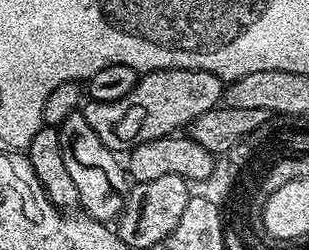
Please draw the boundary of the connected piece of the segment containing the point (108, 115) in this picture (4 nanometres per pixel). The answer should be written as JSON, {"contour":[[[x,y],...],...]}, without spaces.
{"contour":[[[154,69],[145,72],[139,78],[127,95],[117,101],[89,100],[88,106],[82,109],[86,123],[94,127],[94,135],[106,143],[114,151],[120,149],[131,150],[133,146],[142,141],[149,141],[155,137],[166,137],[175,134],[183,127],[191,126],[198,115],[217,108],[221,104],[222,96],[226,88],[221,78],[214,76],[210,71],[198,71],[197,69]]]}

